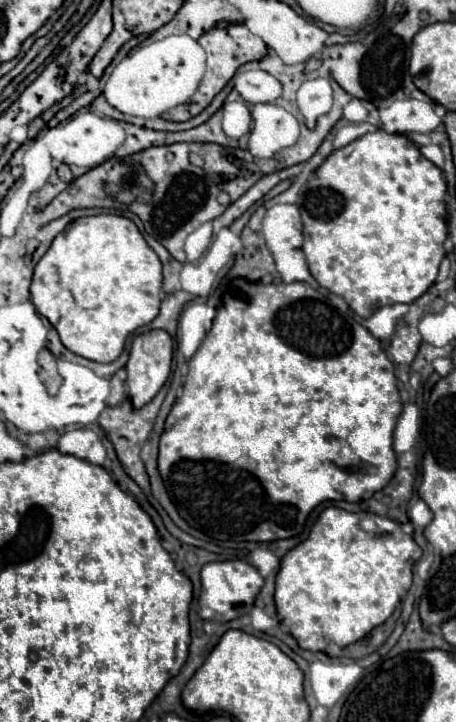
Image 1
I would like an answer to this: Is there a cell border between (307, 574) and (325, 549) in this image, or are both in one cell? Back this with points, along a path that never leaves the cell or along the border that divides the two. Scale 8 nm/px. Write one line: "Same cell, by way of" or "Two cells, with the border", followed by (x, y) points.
Same cell, by way of (316, 578), (337, 566)

